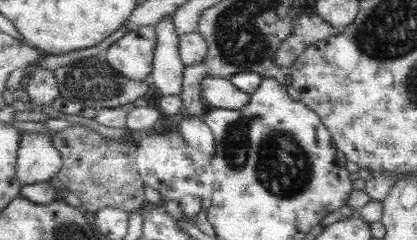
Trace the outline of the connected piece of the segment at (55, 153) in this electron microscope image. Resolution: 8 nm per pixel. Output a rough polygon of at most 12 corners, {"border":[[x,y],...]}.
{"border":[[22,133],[21,184],[47,182],[63,168],[45,133]]}

